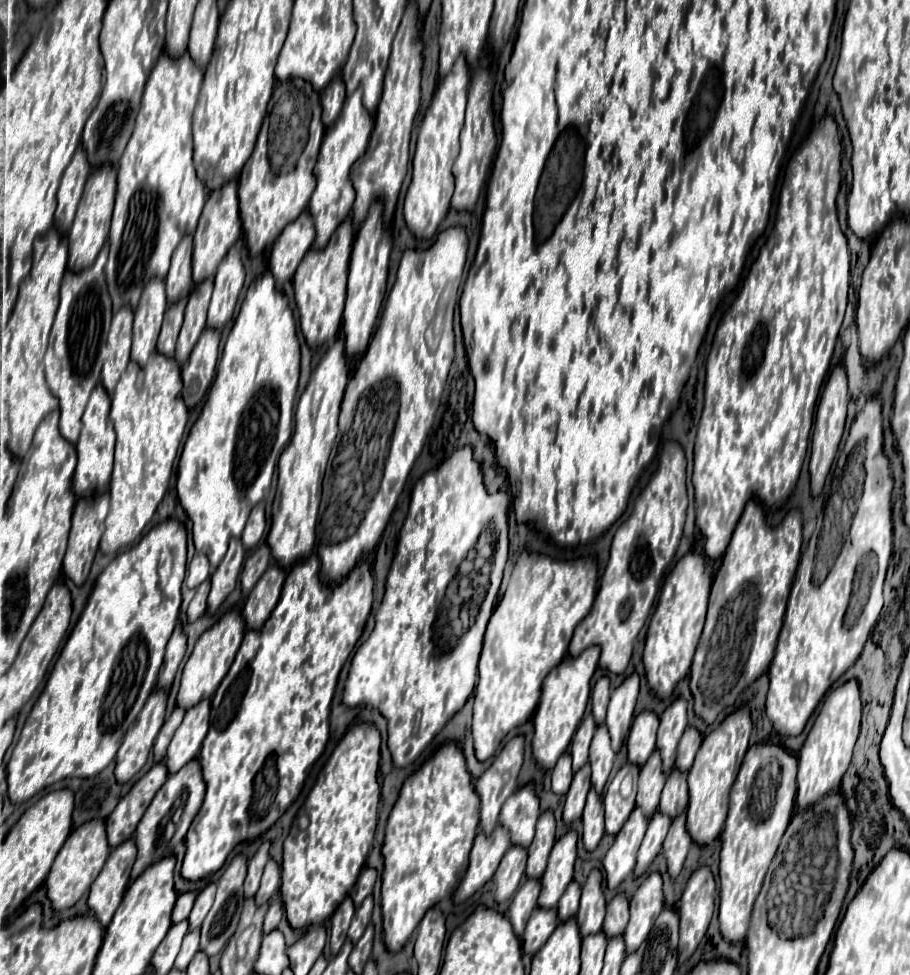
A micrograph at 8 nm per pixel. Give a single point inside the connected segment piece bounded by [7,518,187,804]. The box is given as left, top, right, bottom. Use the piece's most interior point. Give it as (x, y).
(109, 665)

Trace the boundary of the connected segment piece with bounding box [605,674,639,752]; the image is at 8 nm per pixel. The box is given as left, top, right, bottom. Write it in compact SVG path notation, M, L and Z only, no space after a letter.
M631 674L617 690L611 692L611 702L607 708L607 728L611 734L613 750L619 752L623 746L623 740L631 728L635 702L639 692L639 676Z

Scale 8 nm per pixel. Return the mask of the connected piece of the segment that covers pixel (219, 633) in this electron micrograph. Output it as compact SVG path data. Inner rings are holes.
M231 610L197 640L197 644L193 648L193 654L189 656L189 660L183 668L181 690L179 690L179 696L177 696L177 706L179 708L183 708L183 710L193 708L195 704L199 704L199 700L207 700L215 694L223 676L229 672L229 668L233 664L233 658L235 658L235 654L241 646L243 634L245 634L245 624L243 624L241 614L237 610Z

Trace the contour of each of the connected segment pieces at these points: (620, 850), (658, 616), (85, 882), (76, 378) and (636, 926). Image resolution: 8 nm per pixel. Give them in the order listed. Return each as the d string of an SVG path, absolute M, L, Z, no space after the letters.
M635 808L625 826L621 828L621 832L615 836L615 844L603 858L609 890L615 890L633 872L635 856L645 836L645 830L647 830L647 818L639 808Z
M697 550L685 554L675 564L671 574L665 578L657 608L649 622L645 652L643 652L643 664L647 670L649 686L661 700L669 698L675 686L689 674L693 654L705 624L709 590L711 590L711 574L705 564L705 558Z
M91 820L71 832L71 836L65 840L59 856L55 858L55 864L45 882L47 898L51 900L51 906L55 912L67 910L79 902L79 898L89 890L93 880L99 876L109 852L111 852L111 846L107 844L105 824L101 820Z
M105 244L95 264L83 272L65 272L61 284L61 304L51 328L51 342L45 354L45 372L51 392L59 398L59 430L69 442L79 440L81 416L93 388L101 380L103 360L107 358L107 332L111 328L111 298L105 284L105 262L109 246Z
M653 872L649 874L649 878L645 878L645 882L631 898L631 920L623 934L623 940L627 944L627 954L635 952L647 940L663 906L665 902L661 892L661 876Z

